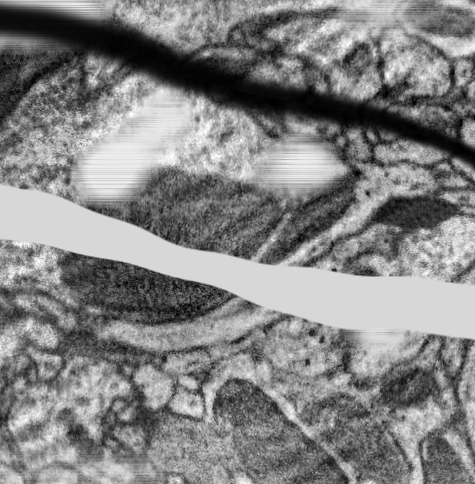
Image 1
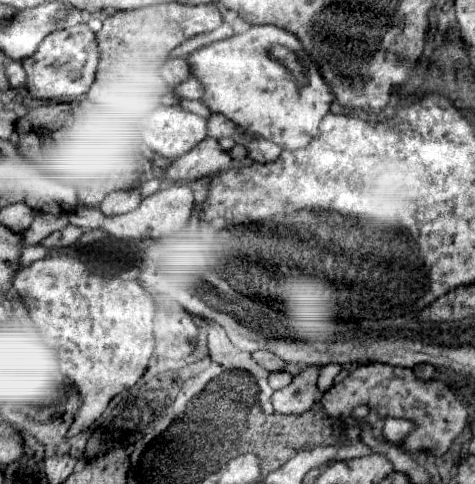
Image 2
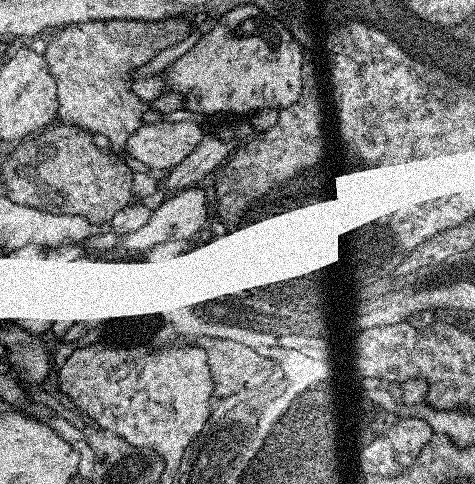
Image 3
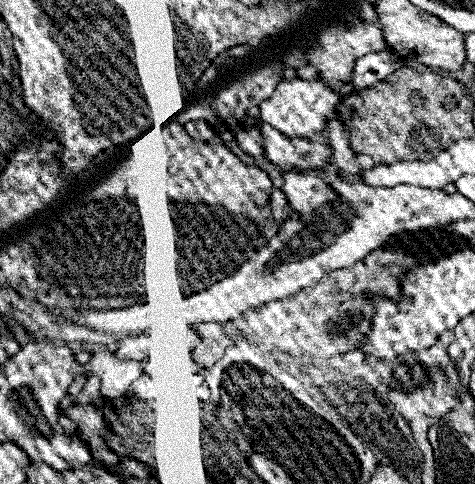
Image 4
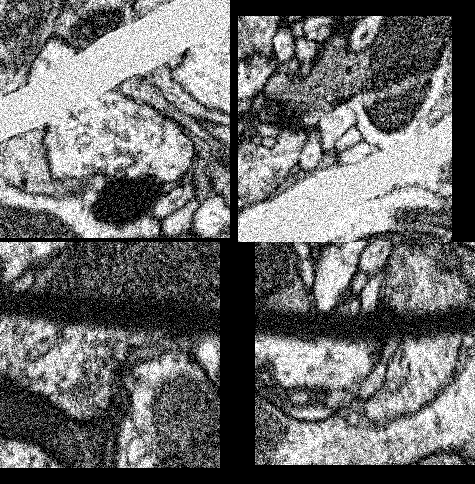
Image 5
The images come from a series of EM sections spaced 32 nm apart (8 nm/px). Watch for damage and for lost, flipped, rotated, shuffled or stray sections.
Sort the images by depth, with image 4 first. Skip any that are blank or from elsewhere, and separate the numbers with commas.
4, 1, 5, 3, 2

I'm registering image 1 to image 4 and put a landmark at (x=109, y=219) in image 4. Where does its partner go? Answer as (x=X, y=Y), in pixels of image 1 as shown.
(x=151, y=199)

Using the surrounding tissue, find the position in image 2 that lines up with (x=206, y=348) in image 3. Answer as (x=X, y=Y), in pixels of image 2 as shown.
(x=156, y=304)

